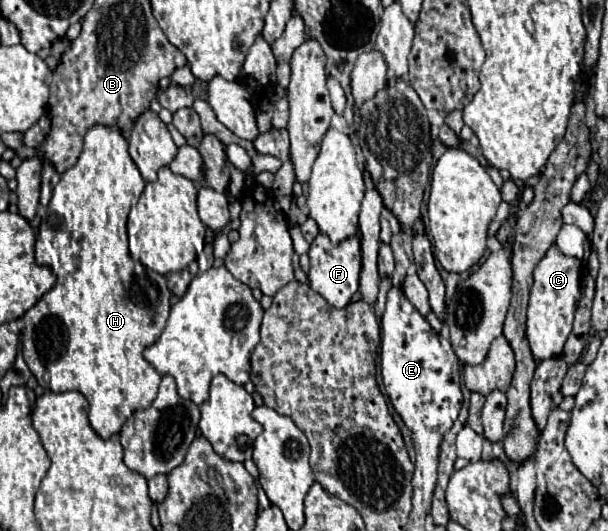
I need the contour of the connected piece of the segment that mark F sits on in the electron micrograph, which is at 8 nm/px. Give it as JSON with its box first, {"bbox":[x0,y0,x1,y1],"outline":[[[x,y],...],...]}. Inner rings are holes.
{"bbox":[309,233,361,309],"outline":[[[319,233],[317,239],[311,243],[309,249],[311,269],[309,269],[309,285],[317,293],[321,293],[329,305],[335,309],[347,307],[351,297],[359,289],[359,271],[361,271],[361,251],[359,251],[359,237],[351,237],[343,241],[343,245],[331,245],[325,233]]]}

